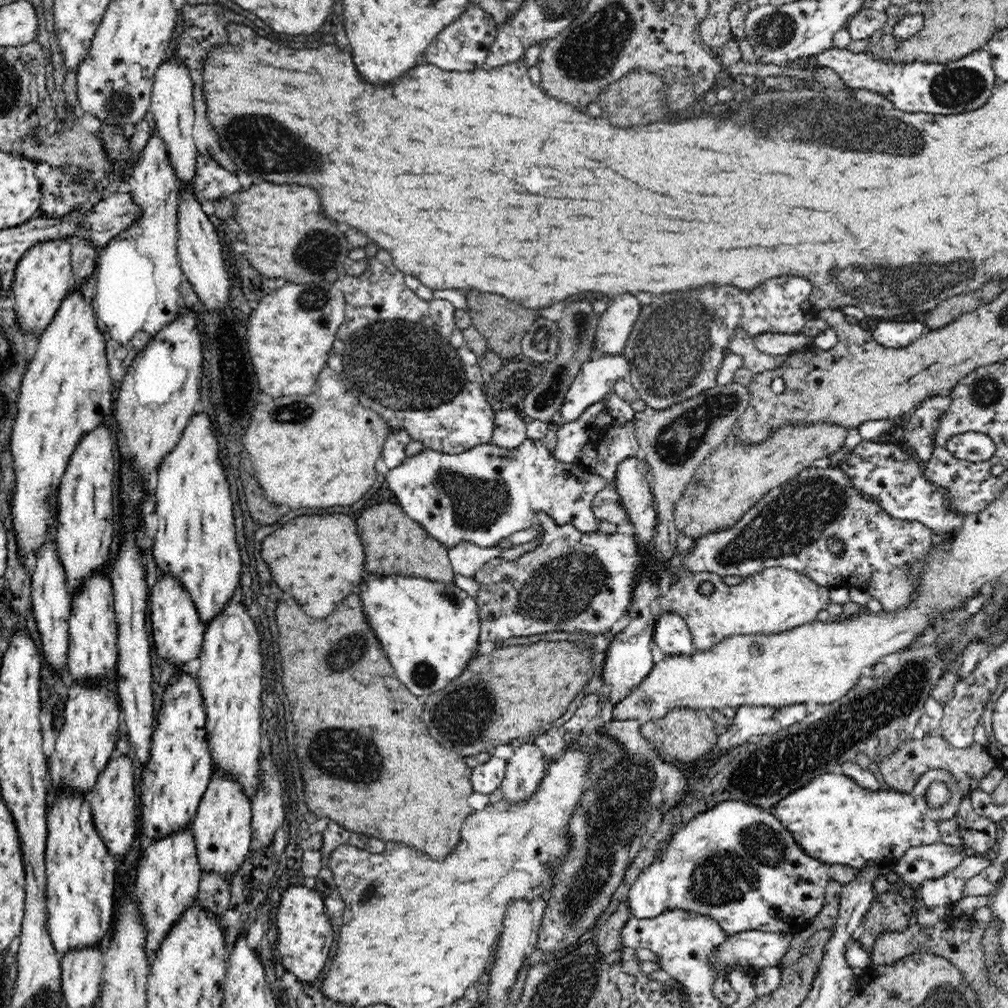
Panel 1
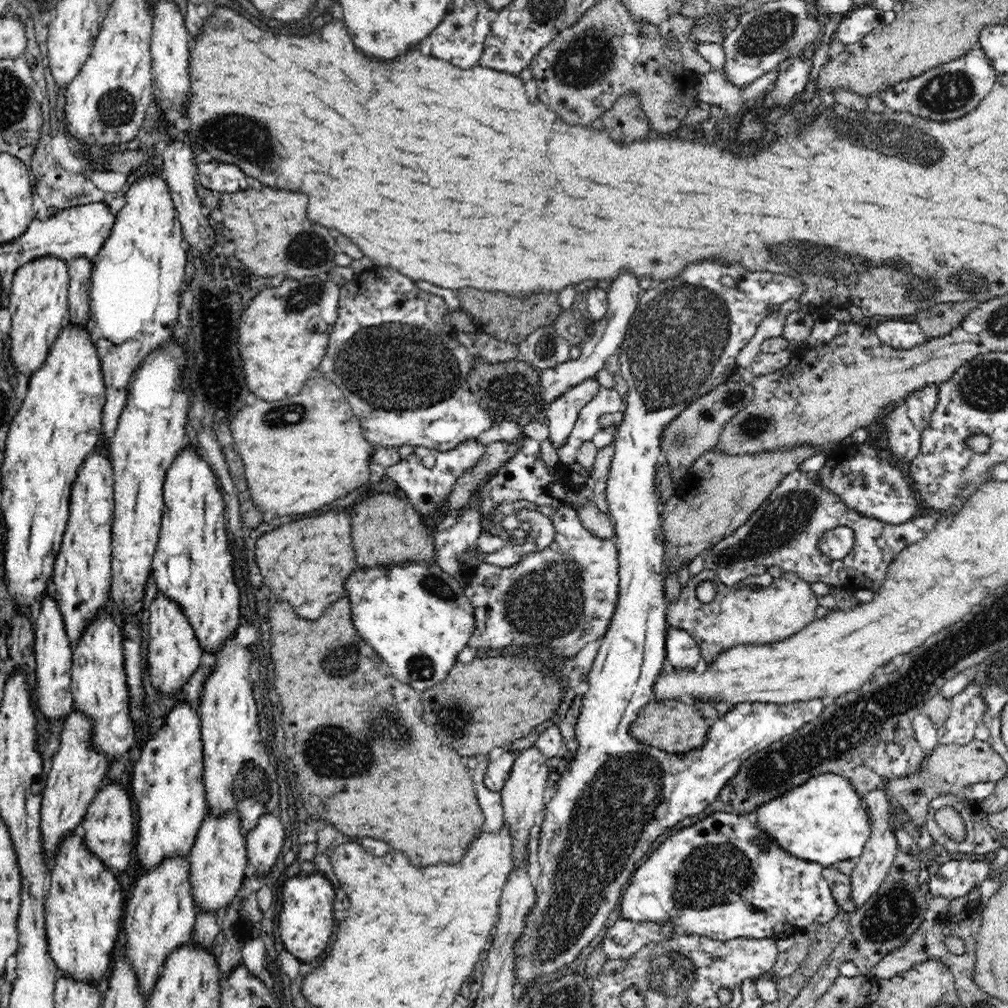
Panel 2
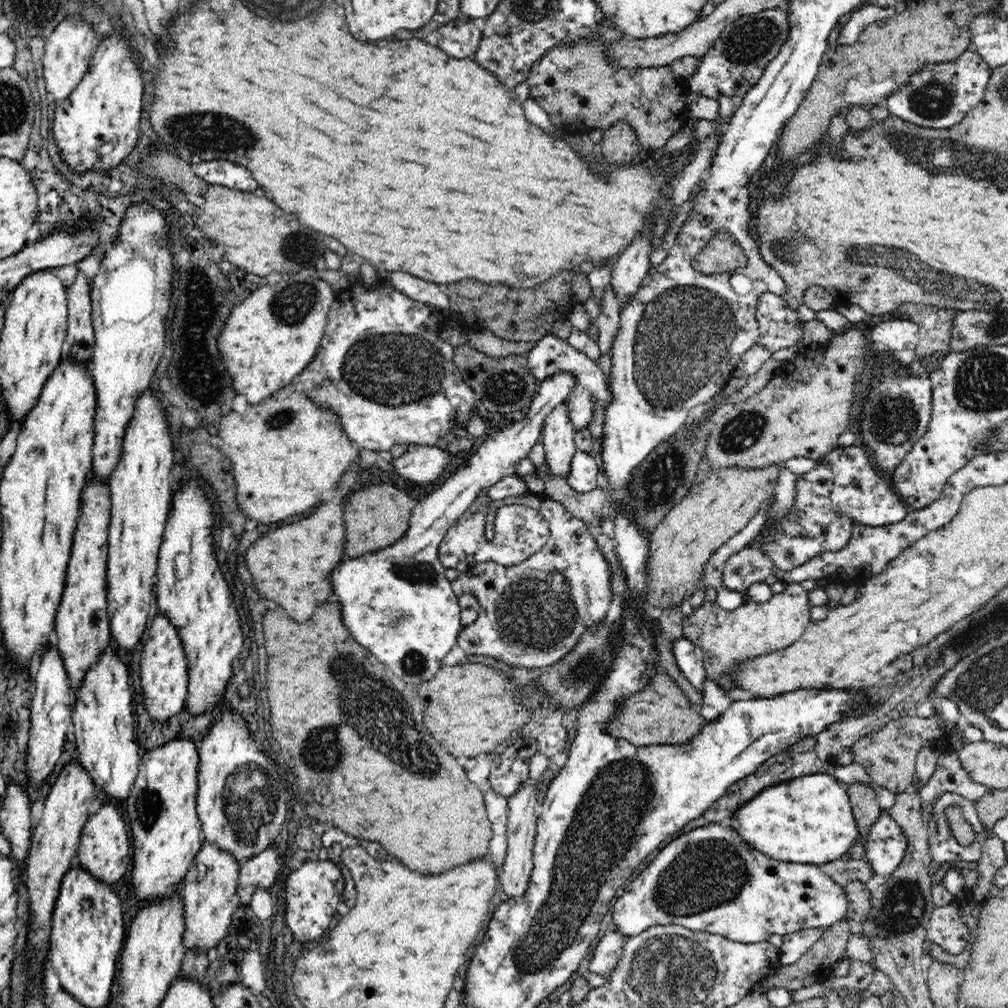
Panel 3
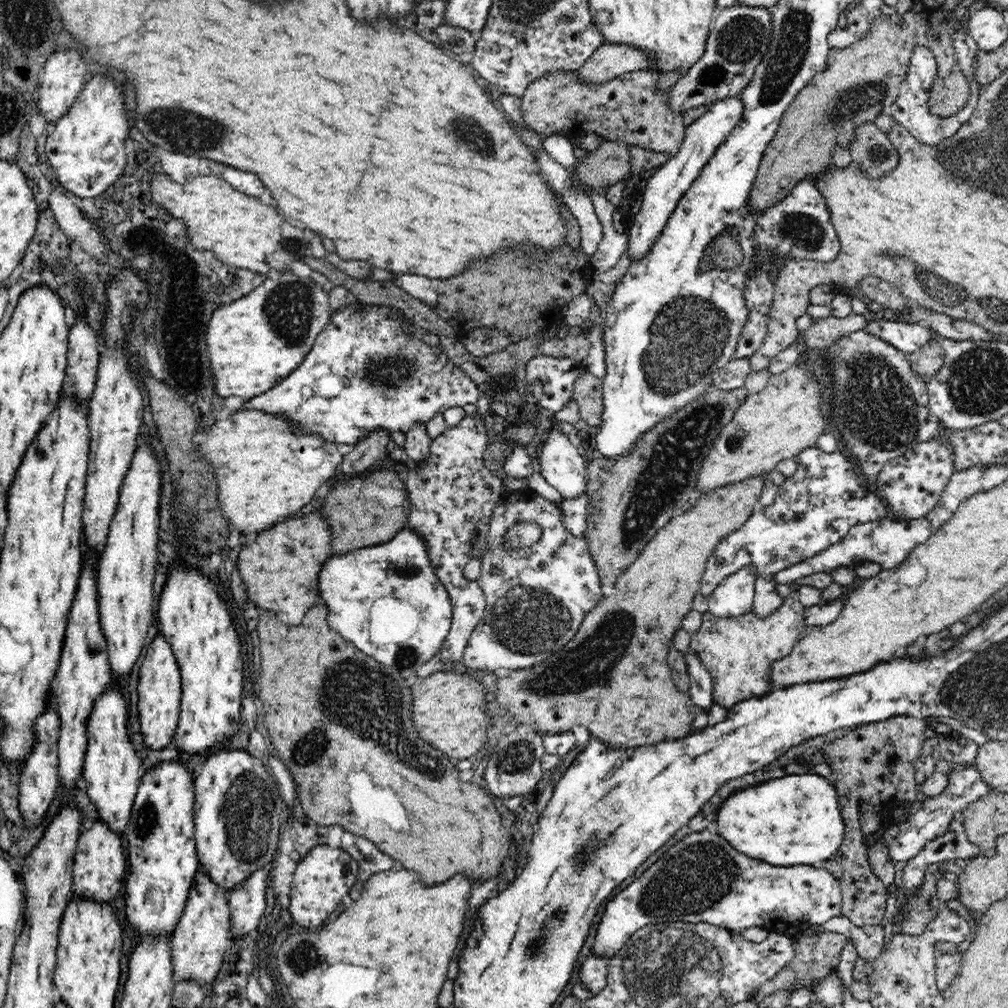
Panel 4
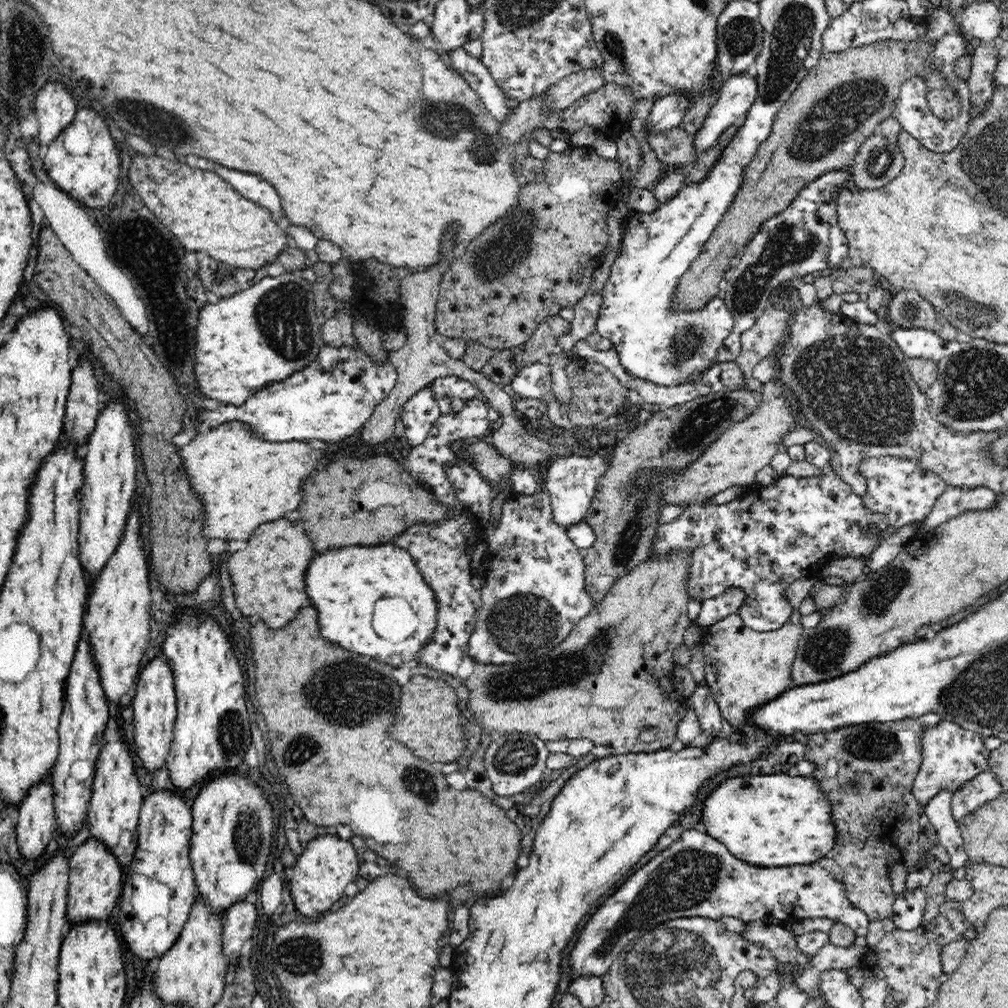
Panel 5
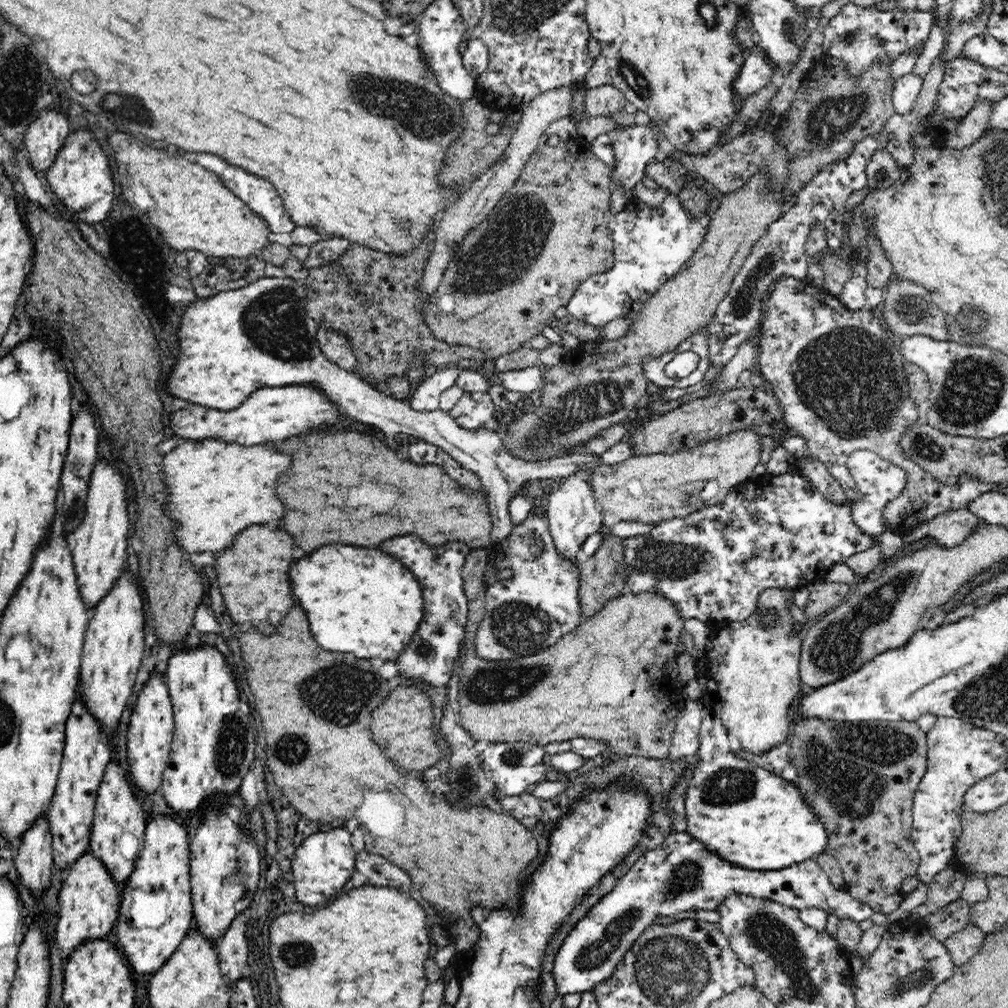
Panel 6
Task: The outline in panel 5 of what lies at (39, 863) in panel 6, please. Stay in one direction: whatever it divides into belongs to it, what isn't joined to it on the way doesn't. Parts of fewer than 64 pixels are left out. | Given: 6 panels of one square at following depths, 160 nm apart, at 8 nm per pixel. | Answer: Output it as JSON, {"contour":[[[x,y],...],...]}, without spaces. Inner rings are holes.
{"contour":[[[48,776],[30,790],[15,812],[17,845],[22,858],[38,860],[54,834],[54,789]]]}

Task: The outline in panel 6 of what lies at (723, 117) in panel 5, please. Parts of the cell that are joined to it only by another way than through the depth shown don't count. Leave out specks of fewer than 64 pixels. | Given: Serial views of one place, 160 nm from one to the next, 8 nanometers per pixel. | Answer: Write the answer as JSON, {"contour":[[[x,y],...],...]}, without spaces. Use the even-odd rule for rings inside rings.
{"contour":[[[752,46],[749,48],[744,64],[738,71],[738,76],[732,83],[732,90],[739,98],[747,99],[760,88],[770,84],[770,78],[776,72],[773,64],[768,62],[769,56],[761,50],[761,46]]]}

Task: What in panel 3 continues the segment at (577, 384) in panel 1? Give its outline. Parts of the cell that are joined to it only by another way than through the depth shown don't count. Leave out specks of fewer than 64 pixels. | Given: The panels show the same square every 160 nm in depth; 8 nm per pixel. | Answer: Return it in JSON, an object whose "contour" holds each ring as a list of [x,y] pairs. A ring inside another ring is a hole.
{"contour":[[[566,403],[556,406],[543,424],[541,443],[545,449],[545,463],[552,475],[568,478],[572,469],[573,456],[577,449],[574,444],[573,427]]]}

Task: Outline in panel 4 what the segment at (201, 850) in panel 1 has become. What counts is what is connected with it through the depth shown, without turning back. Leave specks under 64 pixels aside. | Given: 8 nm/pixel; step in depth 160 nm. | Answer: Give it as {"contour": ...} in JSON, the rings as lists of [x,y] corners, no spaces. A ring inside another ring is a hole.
{"contour":[[[199,868],[185,904],[185,912],[178,926],[170,934],[171,976],[174,977],[174,982],[194,979],[207,992],[214,986],[214,979],[218,976],[226,949],[230,947],[231,942],[231,913],[227,896]]]}

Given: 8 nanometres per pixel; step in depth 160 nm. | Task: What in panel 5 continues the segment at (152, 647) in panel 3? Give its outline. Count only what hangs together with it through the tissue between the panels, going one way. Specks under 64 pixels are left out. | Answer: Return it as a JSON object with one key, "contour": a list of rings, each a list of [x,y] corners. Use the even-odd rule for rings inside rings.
{"contour":[[[156,656],[139,672],[133,698],[134,744],[147,772],[156,772],[167,762],[177,719],[177,698],[172,669],[166,657]]]}

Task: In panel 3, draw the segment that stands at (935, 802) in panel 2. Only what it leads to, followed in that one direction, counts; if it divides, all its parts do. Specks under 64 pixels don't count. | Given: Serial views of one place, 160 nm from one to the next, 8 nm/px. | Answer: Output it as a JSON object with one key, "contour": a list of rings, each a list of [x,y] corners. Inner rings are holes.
{"contour":[[[944,793],[936,804],[932,806],[930,812],[930,818],[926,824],[928,825],[928,840],[929,840],[929,854],[931,855],[932,861],[940,864],[944,863],[956,863],[956,862],[978,862],[982,854],[982,843],[985,839],[992,838],[994,834],[992,831],[986,829],[982,821],[978,819],[976,809],[974,809],[974,801],[966,799],[966,797],[958,796],[958,793]],[[950,808],[954,810],[960,810],[964,818],[971,824],[973,831],[975,832],[975,839],[968,845],[962,846],[954,838],[952,831],[949,829],[948,821],[946,820],[947,811]]]}

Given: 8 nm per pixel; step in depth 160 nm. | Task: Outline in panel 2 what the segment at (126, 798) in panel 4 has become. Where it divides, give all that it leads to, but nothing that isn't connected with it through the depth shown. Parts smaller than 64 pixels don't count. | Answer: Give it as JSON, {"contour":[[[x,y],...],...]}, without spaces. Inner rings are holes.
{"contour":[[[106,614],[94,630],[84,630],[86,634],[73,647],[71,669],[74,712],[83,714],[89,720],[89,744],[101,756],[124,756],[134,744],[132,714],[130,714],[130,690],[125,670],[125,649],[121,627]]]}

